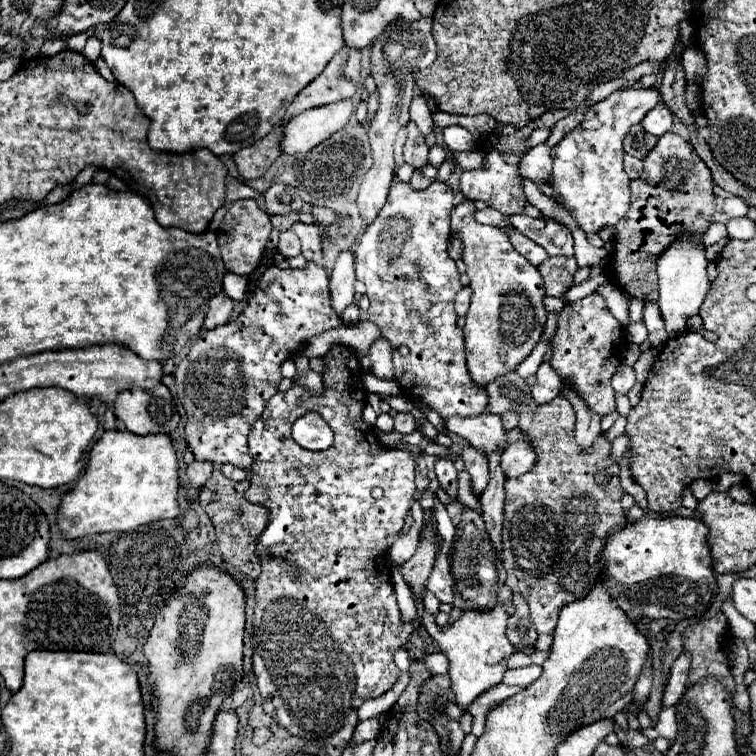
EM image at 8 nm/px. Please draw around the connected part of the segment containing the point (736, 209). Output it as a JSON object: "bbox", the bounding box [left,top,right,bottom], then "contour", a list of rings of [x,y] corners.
{"bbox":[724,196,750,218],"contour":[[[730,196],[724,200],[724,212],[728,214],[728,218],[742,218],[748,214],[748,210],[750,206],[740,196]]]}

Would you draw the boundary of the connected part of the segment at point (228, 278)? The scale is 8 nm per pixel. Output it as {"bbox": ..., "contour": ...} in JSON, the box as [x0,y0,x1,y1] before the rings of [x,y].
{"bbox":[224,272,248,302],"contour":[[[228,272],[228,274],[224,276],[224,292],[226,292],[234,302],[246,300],[246,296],[248,296],[248,282],[246,282],[246,278]]]}

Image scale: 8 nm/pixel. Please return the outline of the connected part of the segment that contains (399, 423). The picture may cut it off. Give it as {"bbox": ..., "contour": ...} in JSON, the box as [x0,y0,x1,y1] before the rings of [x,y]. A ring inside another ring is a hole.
{"bbox":[394,414,416,434],"contour":[[[396,414],[394,416],[394,422],[396,422],[394,428],[400,434],[412,434],[416,430],[416,422],[414,422],[414,418],[410,414]]]}

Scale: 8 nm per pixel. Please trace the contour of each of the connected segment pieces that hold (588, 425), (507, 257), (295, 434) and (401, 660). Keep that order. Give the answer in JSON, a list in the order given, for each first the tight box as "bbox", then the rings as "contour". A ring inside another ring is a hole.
[{"bbox":[564,386,602,450],"contour":[[[570,386],[564,388],[564,396],[570,400],[570,404],[576,410],[576,418],[578,418],[576,420],[576,442],[582,450],[588,450],[588,448],[592,448],[596,436],[602,434],[602,430],[600,430],[600,420],[602,418],[596,412],[588,410],[584,400]]]},{"bbox":[452,200,546,388],"contour":[[[464,200],[452,210],[452,232],[458,234],[458,238],[464,244],[464,254],[462,260],[466,264],[466,274],[470,278],[470,288],[472,288],[472,304],[466,314],[466,324],[464,324],[464,346],[466,346],[466,362],[468,362],[468,372],[472,382],[476,386],[486,388],[496,376],[504,376],[504,372],[514,372],[520,362],[528,358],[528,354],[534,350],[542,336],[542,328],[546,322],[546,310],[542,304],[544,298],[544,286],[542,286],[542,276],[536,272],[536,266],[532,266],[520,252],[514,250],[514,246],[508,240],[508,234],[502,232],[496,226],[484,226],[474,220],[474,202]]]},{"bbox":[292,412,332,450],"contour":[[[306,412],[292,426],[292,438],[308,450],[326,450],[332,444],[332,430],[318,412]]]},{"bbox":[394,647,410,672],"contour":[[[400,647],[394,653],[394,661],[398,669],[402,672],[408,671],[410,666],[410,658],[408,656],[408,650]]]}]

